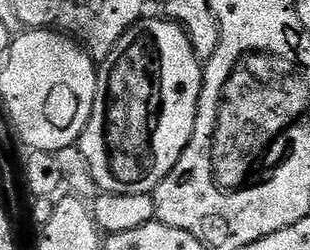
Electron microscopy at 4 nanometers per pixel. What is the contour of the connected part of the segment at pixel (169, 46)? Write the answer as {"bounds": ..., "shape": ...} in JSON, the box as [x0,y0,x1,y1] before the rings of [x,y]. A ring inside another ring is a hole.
{"bounds":[76,17,203,195],"shape":[[[143,17],[131,25],[124,33],[124,37],[120,37],[120,41],[116,41],[112,53],[108,53],[108,57],[101,60],[100,66],[98,67],[96,101],[92,105],[92,113],[90,114],[88,125],[82,131],[82,138],[79,139],[76,144],[76,146],[83,151],[85,160],[88,161],[88,168],[91,170],[92,177],[95,178],[99,192],[140,193],[141,195],[148,195],[157,189],[160,181],[164,181],[164,177],[168,177],[168,173],[172,173],[176,161],[180,161],[180,157],[184,153],[184,149],[188,145],[188,141],[194,132],[198,102],[200,101],[200,93],[202,92],[203,70],[203,60],[199,59],[198,54],[192,49],[190,39],[186,35],[186,30],[183,29],[180,24],[172,23],[165,17],[159,17],[159,19]]]}

